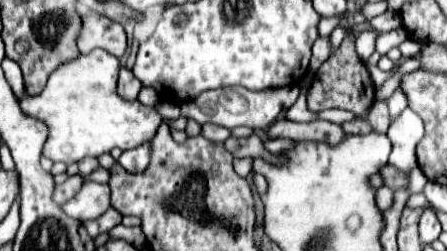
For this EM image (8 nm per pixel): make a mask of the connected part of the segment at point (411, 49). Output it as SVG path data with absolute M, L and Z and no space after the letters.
M407 39L400 44L399 49L403 59L416 57L420 53L421 45L412 39Z

